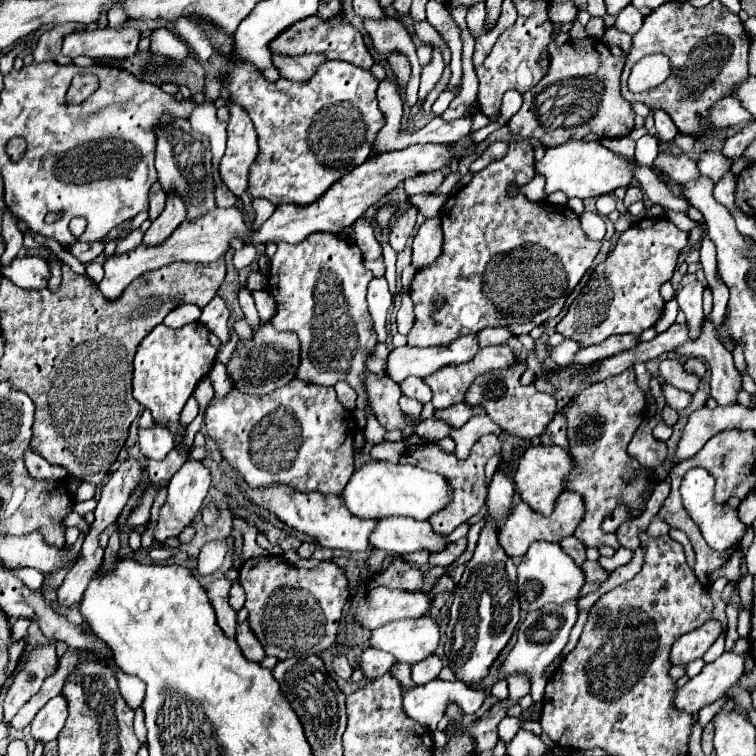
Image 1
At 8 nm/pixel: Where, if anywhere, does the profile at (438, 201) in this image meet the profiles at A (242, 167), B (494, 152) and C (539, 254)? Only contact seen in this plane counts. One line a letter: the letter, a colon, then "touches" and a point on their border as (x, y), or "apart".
A: apart
B: apart
C: touches (443, 205)

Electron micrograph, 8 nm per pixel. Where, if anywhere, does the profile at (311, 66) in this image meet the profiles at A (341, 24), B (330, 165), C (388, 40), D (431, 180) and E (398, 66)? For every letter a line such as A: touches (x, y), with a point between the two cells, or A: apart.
A: touches (302, 54)
B: touches (305, 81)
C: apart
D: apart
E: apart

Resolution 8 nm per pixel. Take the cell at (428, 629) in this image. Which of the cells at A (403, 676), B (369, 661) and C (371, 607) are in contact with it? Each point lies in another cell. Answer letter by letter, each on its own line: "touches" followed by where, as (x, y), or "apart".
A: touches (404, 663)
B: touches (385, 651)
C: touches (400, 619)

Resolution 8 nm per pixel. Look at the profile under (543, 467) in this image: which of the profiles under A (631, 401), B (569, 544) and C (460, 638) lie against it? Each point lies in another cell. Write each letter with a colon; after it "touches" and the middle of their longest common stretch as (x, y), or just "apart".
A: touches (573, 467)
B: apart
C: touches (514, 484)

